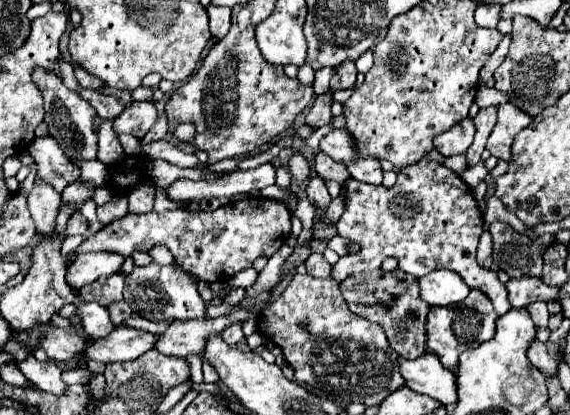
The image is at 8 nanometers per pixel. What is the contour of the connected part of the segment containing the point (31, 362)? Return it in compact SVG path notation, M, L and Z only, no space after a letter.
M31 354L25 360L17 362L17 368L37 388L41 388L45 392L51 392L55 396L61 396L61 392L65 392L65 388L67 388L65 382L61 380L61 368L55 362L39 362Z

